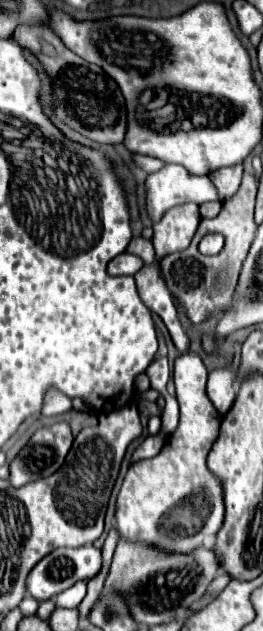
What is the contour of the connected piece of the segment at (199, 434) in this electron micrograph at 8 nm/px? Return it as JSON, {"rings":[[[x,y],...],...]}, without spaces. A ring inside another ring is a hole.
{"rings":[[[184,352],[174,362],[174,386],[176,386],[176,400],[180,406],[180,420],[178,428],[168,436],[166,444],[162,446],[160,454],[150,460],[140,460],[130,466],[124,484],[118,494],[116,502],[116,528],[122,538],[130,542],[148,542],[156,544],[168,552],[192,552],[200,548],[208,540],[216,538],[216,532],[224,520],[224,490],[220,488],[220,480],[208,472],[206,456],[218,436],[220,430],[220,412],[214,408],[210,398],[206,396],[206,376],[208,370],[202,364],[200,356],[194,352]]]}

